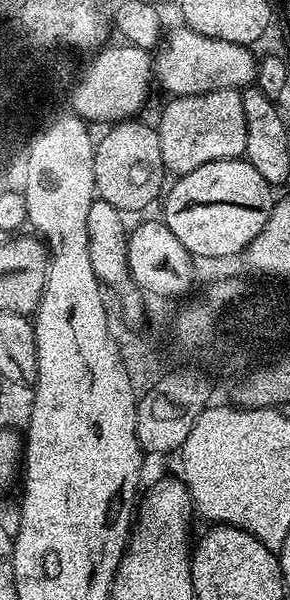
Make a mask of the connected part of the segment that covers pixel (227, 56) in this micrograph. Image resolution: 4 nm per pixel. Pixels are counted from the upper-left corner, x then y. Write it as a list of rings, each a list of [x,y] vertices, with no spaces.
[[[183,30],[172,40],[172,45],[160,56],[160,78],[173,97],[200,96],[223,88],[243,90],[258,76],[258,60],[252,57],[251,47],[206,38],[191,30]]]

